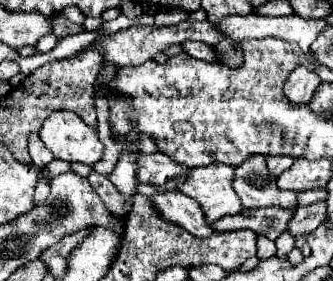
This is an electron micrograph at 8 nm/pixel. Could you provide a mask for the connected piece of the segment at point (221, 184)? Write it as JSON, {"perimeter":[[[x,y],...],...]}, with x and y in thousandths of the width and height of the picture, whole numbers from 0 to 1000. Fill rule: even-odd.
{"perimeter":[[[595,594],[577,601],[559,644],[535,665],[565,701],[589,708],[631,794],[679,765],[715,765],[727,715],[697,673],[703,594]]]}

